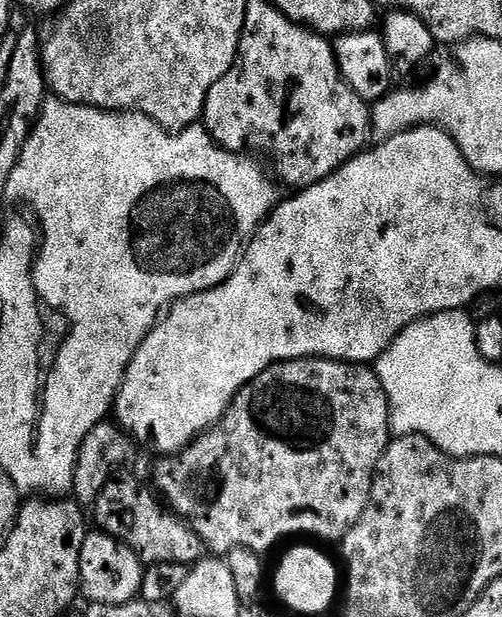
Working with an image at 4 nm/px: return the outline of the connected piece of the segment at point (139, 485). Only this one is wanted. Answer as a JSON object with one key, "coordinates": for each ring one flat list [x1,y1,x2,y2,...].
{"coordinates":[[117,473,106,481,94,504,95,526,125,543,141,563,187,563,195,565,205,558,206,548,194,529,162,502,161,496,136,475]]}

